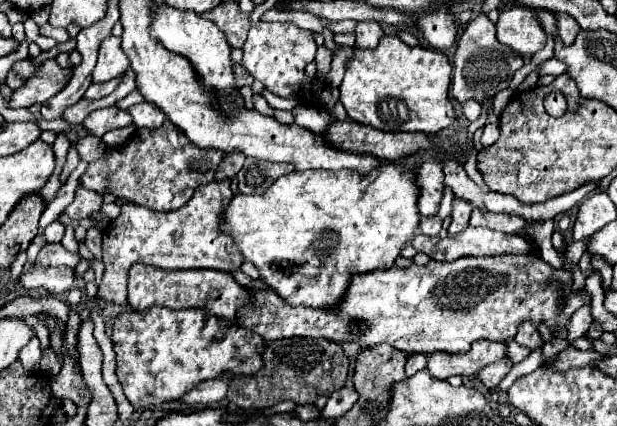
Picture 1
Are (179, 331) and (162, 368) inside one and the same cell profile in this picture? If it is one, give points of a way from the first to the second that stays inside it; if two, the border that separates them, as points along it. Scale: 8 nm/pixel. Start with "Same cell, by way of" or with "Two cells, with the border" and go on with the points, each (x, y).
Same cell, by way of (163, 345)

